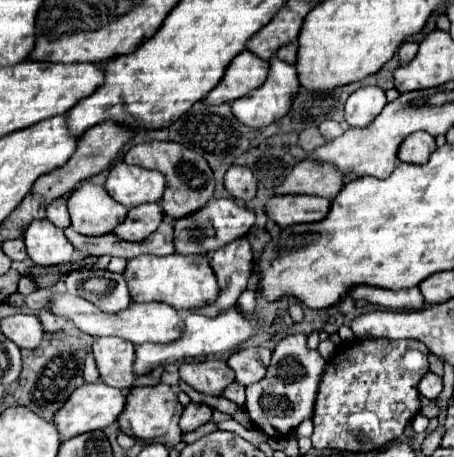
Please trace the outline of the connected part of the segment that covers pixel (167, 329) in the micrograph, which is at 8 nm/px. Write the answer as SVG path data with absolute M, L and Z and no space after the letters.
M62 292L62 294L54 294L46 308L52 314L58 314L58 316L70 320L76 328L80 328L82 332L86 332L90 336L118 336L118 338L130 340L134 344L144 344L144 342L166 344L170 340L176 340L176 336L180 338L180 332L184 328L182 314L178 310L174 310L172 306L160 304L160 302L148 302L148 304L132 302L126 310L122 310L114 316L108 316L92 302L88 302L76 294L70 294L70 292Z

